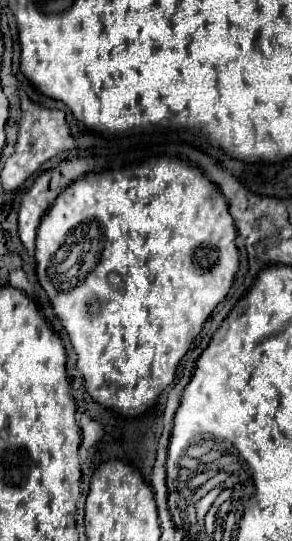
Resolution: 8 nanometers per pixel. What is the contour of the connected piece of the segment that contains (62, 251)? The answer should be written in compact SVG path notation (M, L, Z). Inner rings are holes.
M155 156L118 171L88 173L78 182L72 182L66 190L62 190L62 194L56 198L54 206L46 212L46 218L42 218L42 222L40 222L40 228L36 234L36 256L34 258L36 258L38 282L44 288L44 292L48 294L52 308L54 308L56 316L60 318L60 322L78 354L76 368L80 370L80 374L84 378L86 392L100 406L116 410L116 412L124 414L126 418L136 418L158 402L162 390L174 380L178 362L186 356L192 340L200 334L200 330L202 330L204 322L210 318L212 310L230 292L234 276L238 272L240 252L236 248L236 226L232 222L228 204L226 204L224 196L220 194L220 190L204 176L202 170L188 166L186 162L178 160L178 157ZM156 168L162 170L158 182L156 182L156 178L152 180L152 176L150 176L150 174L154 174Z

